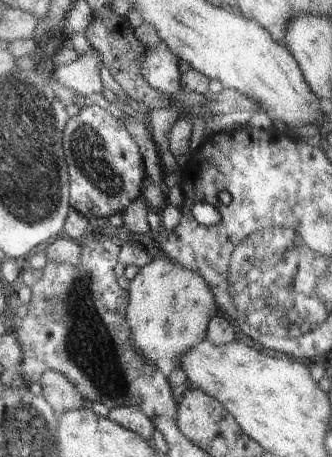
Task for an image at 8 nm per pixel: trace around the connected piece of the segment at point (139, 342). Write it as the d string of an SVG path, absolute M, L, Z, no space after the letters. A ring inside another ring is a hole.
M163 254L141 267L140 273L130 282L128 295L126 319L131 338L134 347L150 363L170 359L179 367L184 354L207 338L208 322L217 313L213 290L202 274L175 264Z

